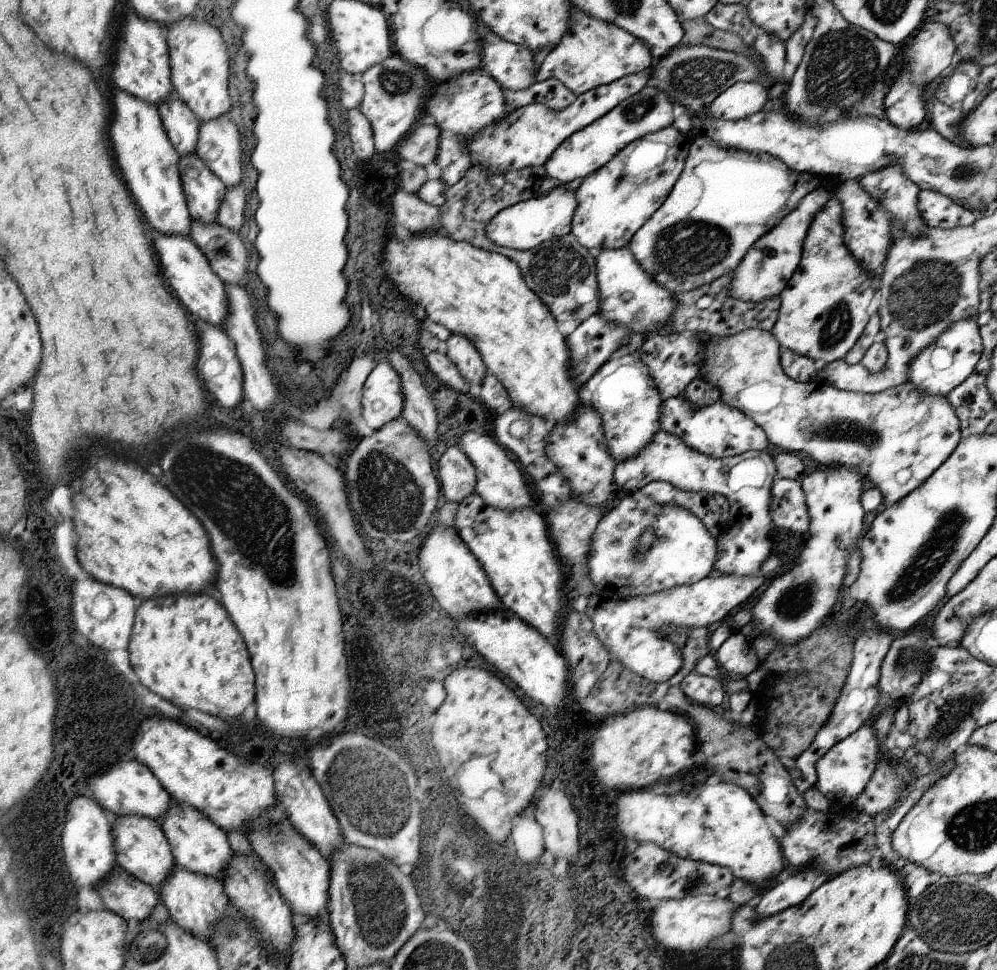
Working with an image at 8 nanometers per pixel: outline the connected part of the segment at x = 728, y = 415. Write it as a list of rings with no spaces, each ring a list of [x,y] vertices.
[[[683,392],[679,396],[663,402],[663,406],[659,410],[659,426],[661,426],[661,430],[681,438],[687,448],[693,448],[693,450],[697,450],[705,456],[717,458],[717,460],[741,456],[745,452],[763,452],[769,444],[765,430],[761,430],[761,426],[755,424],[751,418],[747,418],[741,410],[729,408],[721,400],[717,400],[715,404],[711,404],[707,408],[697,410],[685,400]]]

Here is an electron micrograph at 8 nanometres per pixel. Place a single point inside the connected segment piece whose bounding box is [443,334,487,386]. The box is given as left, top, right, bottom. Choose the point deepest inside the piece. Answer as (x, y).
(460, 350)

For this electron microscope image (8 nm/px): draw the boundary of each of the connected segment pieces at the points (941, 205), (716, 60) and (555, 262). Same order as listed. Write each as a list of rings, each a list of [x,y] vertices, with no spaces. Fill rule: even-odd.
[[[921,190],[917,194],[917,212],[927,228],[965,228],[973,224],[981,214],[965,210],[963,206],[957,206],[951,198],[939,194],[939,192],[927,192]]]
[[[675,46],[671,48],[663,58],[653,64],[651,78],[655,78],[655,88],[661,90],[671,104],[679,104],[685,108],[691,118],[699,118],[705,114],[705,110],[711,106],[711,102],[731,88],[737,82],[765,82],[765,76],[761,70],[757,70],[753,64],[753,58],[745,58],[743,54],[713,50],[709,46]]]
[[[471,166],[467,170],[467,174],[463,174],[463,178],[455,186],[447,188],[445,202],[437,208],[439,226],[451,240],[469,242],[471,246],[511,258],[521,268],[529,290],[533,290],[533,294],[539,296],[543,300],[543,304],[549,308],[549,312],[553,314],[553,318],[559,326],[559,332],[569,336],[579,324],[583,324],[585,320],[589,320],[591,316],[595,316],[599,312],[599,288],[593,280],[591,254],[587,254],[585,246],[573,244],[573,234],[567,234],[557,240],[547,240],[547,242],[523,252],[523,250],[499,248],[485,236],[485,226],[495,212],[501,212],[523,200],[541,196],[543,194],[541,182],[545,178],[547,178],[545,166],[525,168],[519,172],[507,172],[505,176],[485,174],[483,168]],[[583,254],[585,254],[585,260],[583,260]]]

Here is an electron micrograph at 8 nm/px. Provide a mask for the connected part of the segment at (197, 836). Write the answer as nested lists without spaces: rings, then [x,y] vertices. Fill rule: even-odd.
[[[169,798],[167,812],[165,812],[163,820],[159,822],[159,826],[161,826],[161,830],[165,832],[165,836],[169,840],[169,846],[173,850],[177,868],[187,868],[189,872],[203,874],[203,876],[213,876],[213,878],[223,882],[223,872],[225,872],[225,868],[229,864],[229,858],[233,856],[231,844],[229,844],[227,834],[225,834],[223,828],[213,824],[197,808],[175,802],[175,798]]]

